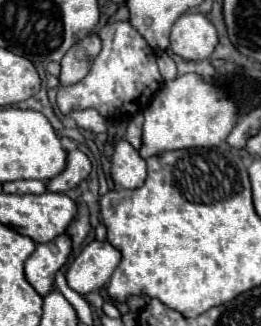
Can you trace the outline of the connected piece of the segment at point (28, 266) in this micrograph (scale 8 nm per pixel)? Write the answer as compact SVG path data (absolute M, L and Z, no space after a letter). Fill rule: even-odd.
M59 235L49 243L37 245L35 253L25 261L25 279L41 297L45 297L51 291L55 283L55 271L65 265L69 253L71 253L69 237Z

